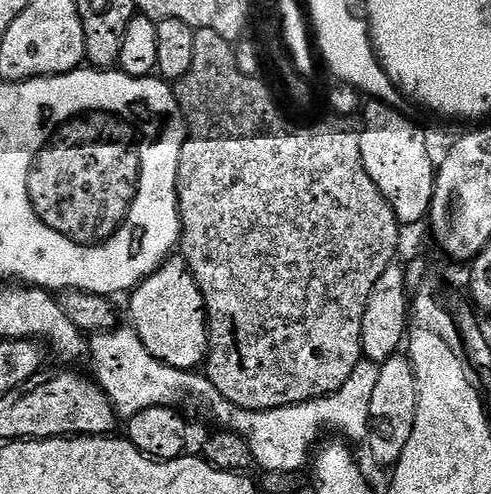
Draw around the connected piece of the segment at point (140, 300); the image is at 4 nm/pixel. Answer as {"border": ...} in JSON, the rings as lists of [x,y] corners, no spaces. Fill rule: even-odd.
{"border":[[[184,258],[166,259],[138,287],[133,288],[128,299],[129,315],[133,318],[131,326],[137,331],[152,357],[177,370],[192,371],[204,364],[209,354],[209,320],[205,313],[205,298]]]}

